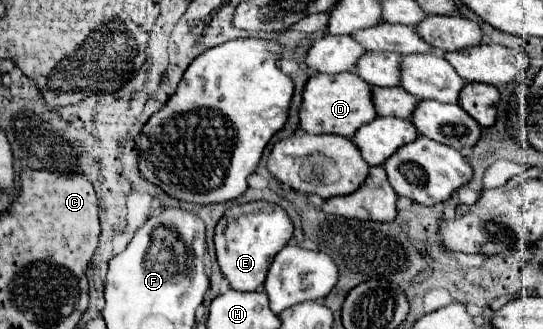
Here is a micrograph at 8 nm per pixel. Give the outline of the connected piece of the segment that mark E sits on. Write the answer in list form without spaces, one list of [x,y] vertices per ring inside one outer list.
[[[264,200],[232,206],[226,210],[224,216],[228,220],[228,226],[224,230],[226,248],[216,248],[218,266],[224,278],[230,282],[230,288],[242,292],[254,292],[264,284],[268,266],[278,254],[278,250],[284,248],[292,238],[294,226],[288,214],[280,206]]]

